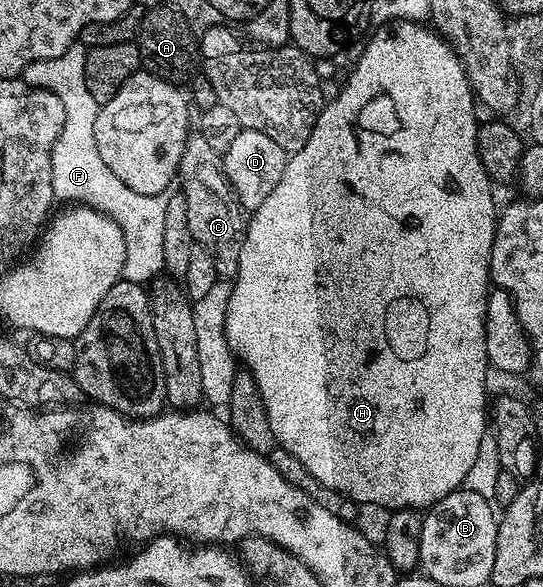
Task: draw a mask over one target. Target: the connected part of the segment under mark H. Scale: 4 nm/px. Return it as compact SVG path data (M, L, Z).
M399 20L398 25L391 33L378 33L366 45L366 50L358 57L350 78L343 80L340 91L336 96L327 100L318 114L312 135L308 135L308 143L300 147L300 151L289 154L284 175L280 183L276 183L272 195L260 203L260 207L249 214L246 223L246 234L244 243L240 247L240 267L238 274L232 279L230 287L230 298L226 308L226 338L228 347L234 353L235 358L240 359L241 364L249 370L254 377L256 387L259 389L259 397L264 403L264 411L268 415L272 435L277 448L288 451L308 467L308 472L315 479L320 479L324 487L328 487L337 493L343 493L350 500L358 502L359 506L379 505L385 511L395 509L417 509L425 511L431 505L435 505L444 495L454 493L463 488L466 476L476 460L476 451L480 451L480 439L488 431L488 401L486 405L486 373L488 374L488 362L486 359L486 348L484 347L484 323L486 322L486 300L492 288L490 279L490 256L492 255L492 243L494 242L494 226L496 224L496 208L494 209L494 193L490 177L484 171L484 163L480 163L478 154L478 126L479 118L474 118L476 110L476 98L470 90L468 75L464 71L461 59L454 54L454 48L446 42L446 38L433 28L417 21Z

